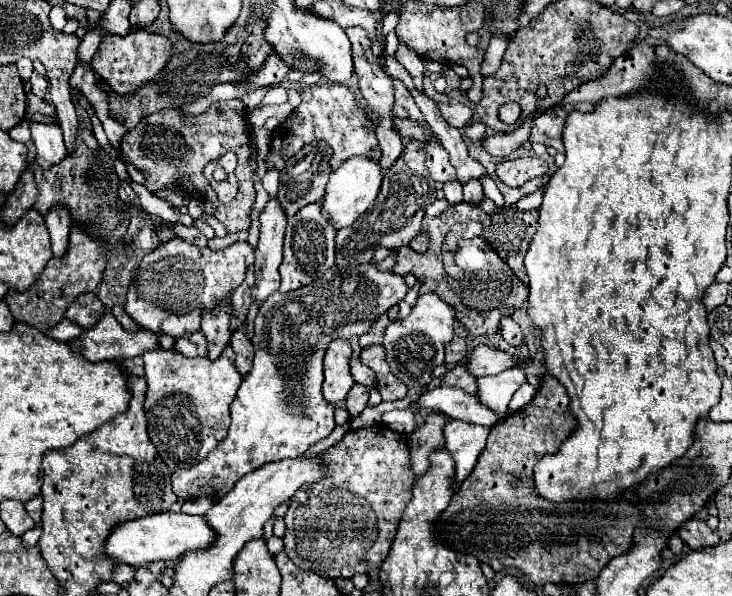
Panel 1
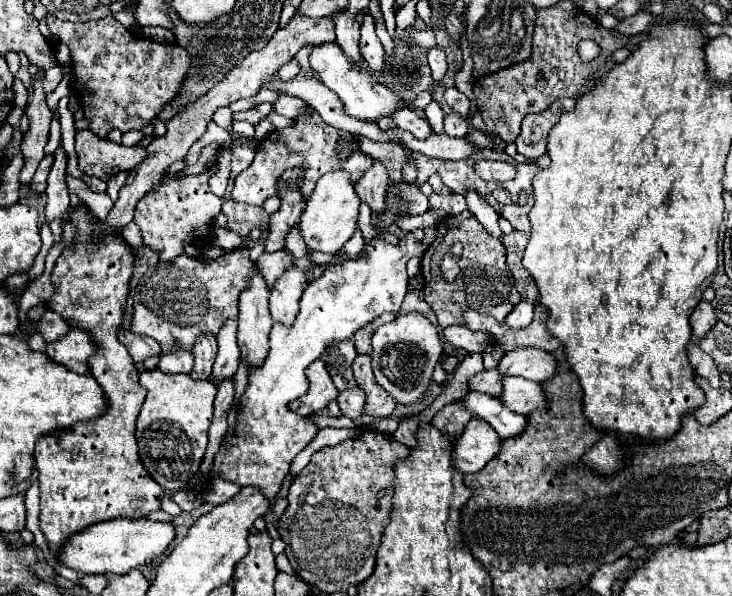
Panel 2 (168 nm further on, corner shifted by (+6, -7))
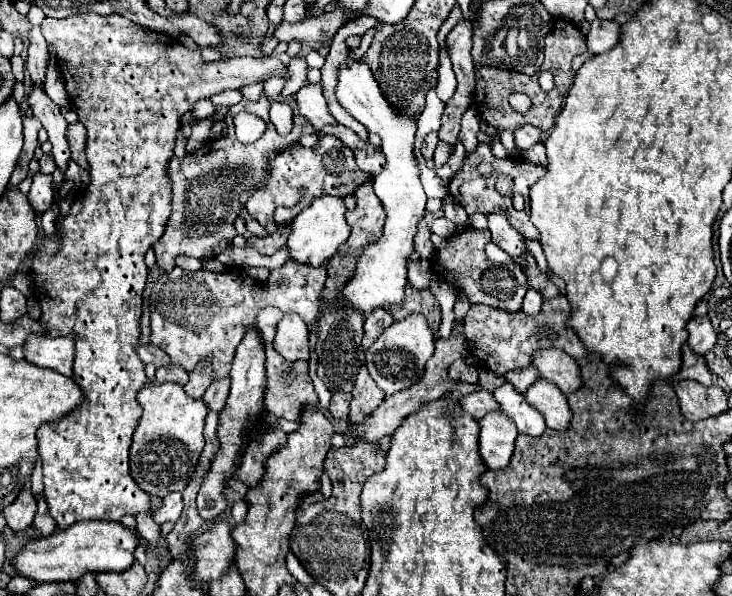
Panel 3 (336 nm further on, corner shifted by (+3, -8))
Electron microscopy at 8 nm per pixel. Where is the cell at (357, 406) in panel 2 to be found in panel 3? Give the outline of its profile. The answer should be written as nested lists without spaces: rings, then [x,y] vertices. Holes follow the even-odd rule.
[[[333,392],[331,402],[329,402],[329,412],[331,412],[331,416],[333,416],[333,418],[343,418],[343,420],[347,420],[349,402],[351,402],[351,394]]]

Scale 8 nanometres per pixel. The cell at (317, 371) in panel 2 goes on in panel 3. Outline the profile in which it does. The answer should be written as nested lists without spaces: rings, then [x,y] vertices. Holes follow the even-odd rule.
[[[273,340],[267,342],[267,384],[265,384],[265,410],[285,420],[299,420],[299,410],[303,404],[317,404],[319,398],[313,390],[313,382],[307,374],[307,362],[301,360],[297,364],[289,364],[285,368],[285,360],[277,356],[273,348]]]

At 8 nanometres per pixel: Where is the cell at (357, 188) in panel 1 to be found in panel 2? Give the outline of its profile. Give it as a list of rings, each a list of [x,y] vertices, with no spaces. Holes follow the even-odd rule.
[[[332,171],[318,179],[316,189],[310,195],[306,211],[302,213],[302,219],[298,223],[298,229],[302,229],[302,237],[306,239],[306,245],[310,249],[334,253],[334,251],[340,251],[342,245],[356,231],[358,213],[360,213],[360,197],[350,179],[350,173],[348,171]]]

